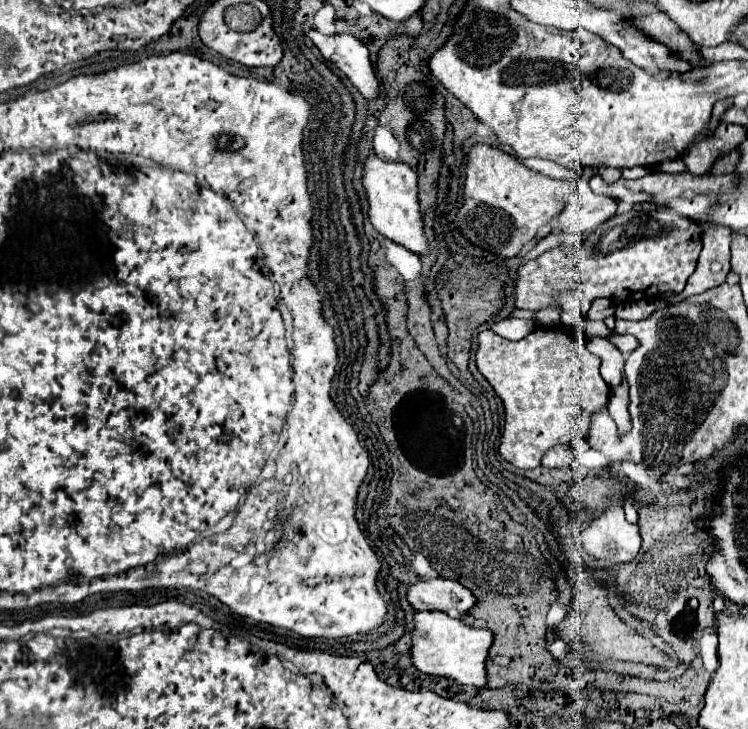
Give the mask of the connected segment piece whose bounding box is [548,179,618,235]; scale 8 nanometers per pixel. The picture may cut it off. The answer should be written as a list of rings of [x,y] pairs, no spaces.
[[[578,179],[578,189],[572,195],[570,203],[566,209],[554,217],[550,223],[550,235],[556,233],[584,233],[602,221],[610,219],[614,211],[618,209],[616,199],[604,197],[604,195],[594,195],[584,179]]]

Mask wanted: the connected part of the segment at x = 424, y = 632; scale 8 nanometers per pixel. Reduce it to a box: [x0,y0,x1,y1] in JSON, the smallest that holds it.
[410,611,492,687]

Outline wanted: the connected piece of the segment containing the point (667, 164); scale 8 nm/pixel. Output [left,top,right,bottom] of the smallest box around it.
[654,159,686,173]

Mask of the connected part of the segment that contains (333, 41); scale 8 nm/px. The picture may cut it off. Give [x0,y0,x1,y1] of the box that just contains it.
[304,29,378,99]

